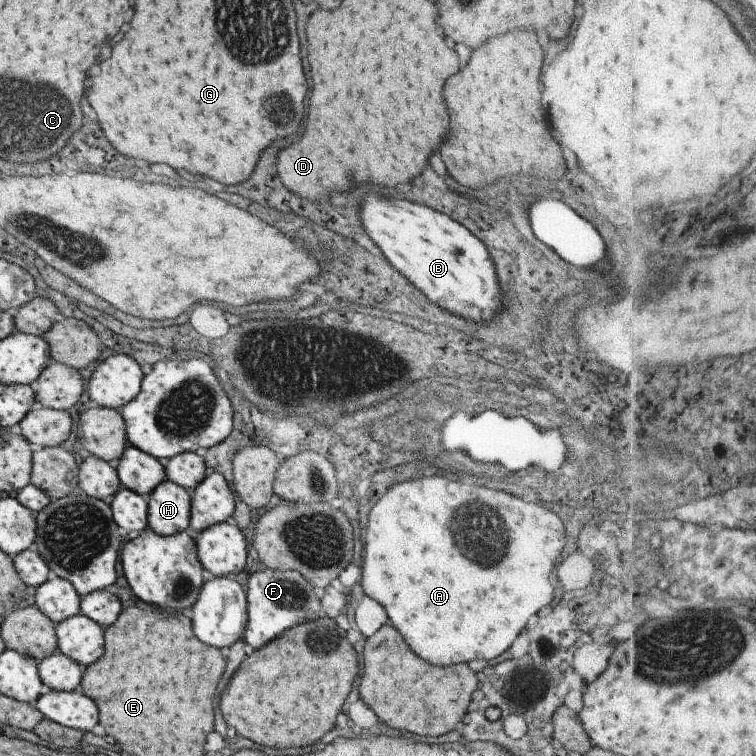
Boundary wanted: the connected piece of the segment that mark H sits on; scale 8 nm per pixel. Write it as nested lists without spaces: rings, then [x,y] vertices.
[[[166,478],[146,496],[147,526],[163,537],[186,530],[190,526],[191,495],[191,490]]]

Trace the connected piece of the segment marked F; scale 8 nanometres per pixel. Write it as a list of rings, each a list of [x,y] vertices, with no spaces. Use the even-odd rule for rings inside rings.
[[[263,569],[250,571],[247,592],[248,620],[243,639],[252,646],[260,648],[278,638],[292,626],[309,623],[318,619],[321,609],[320,588],[308,582],[298,571]]]

